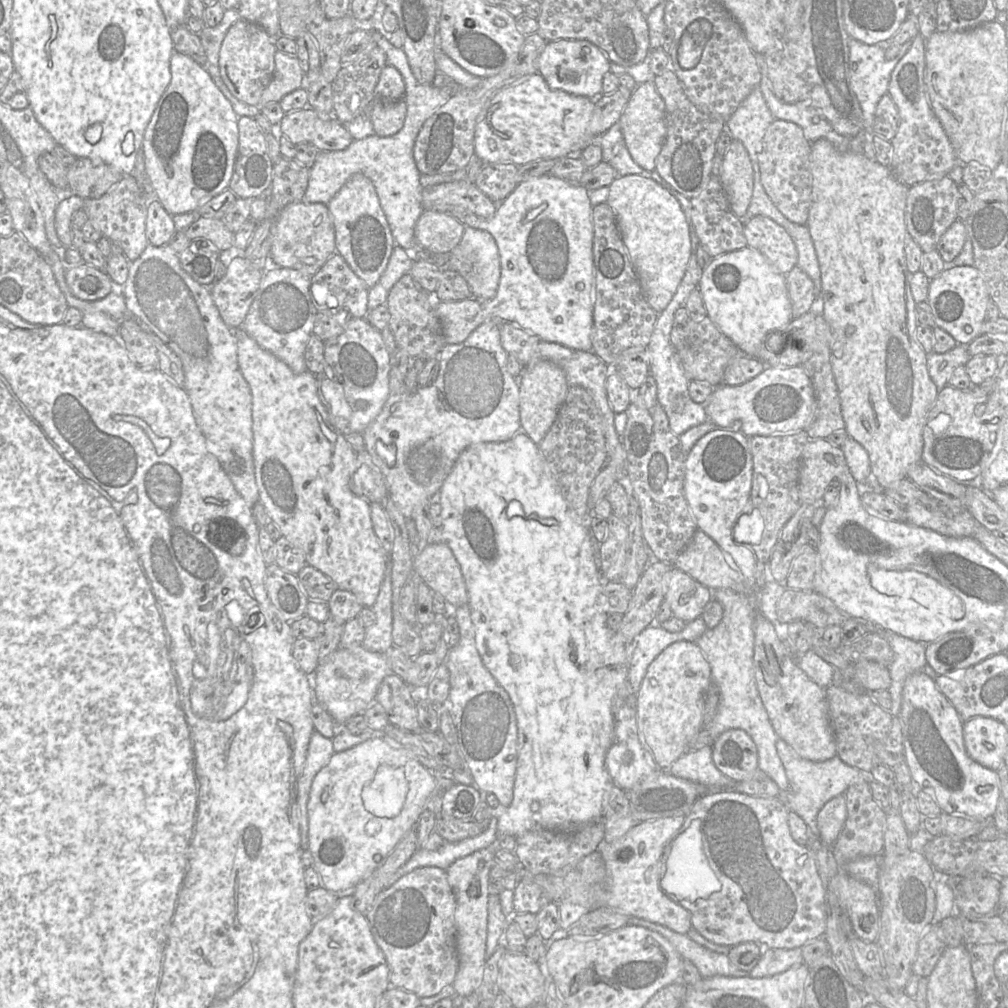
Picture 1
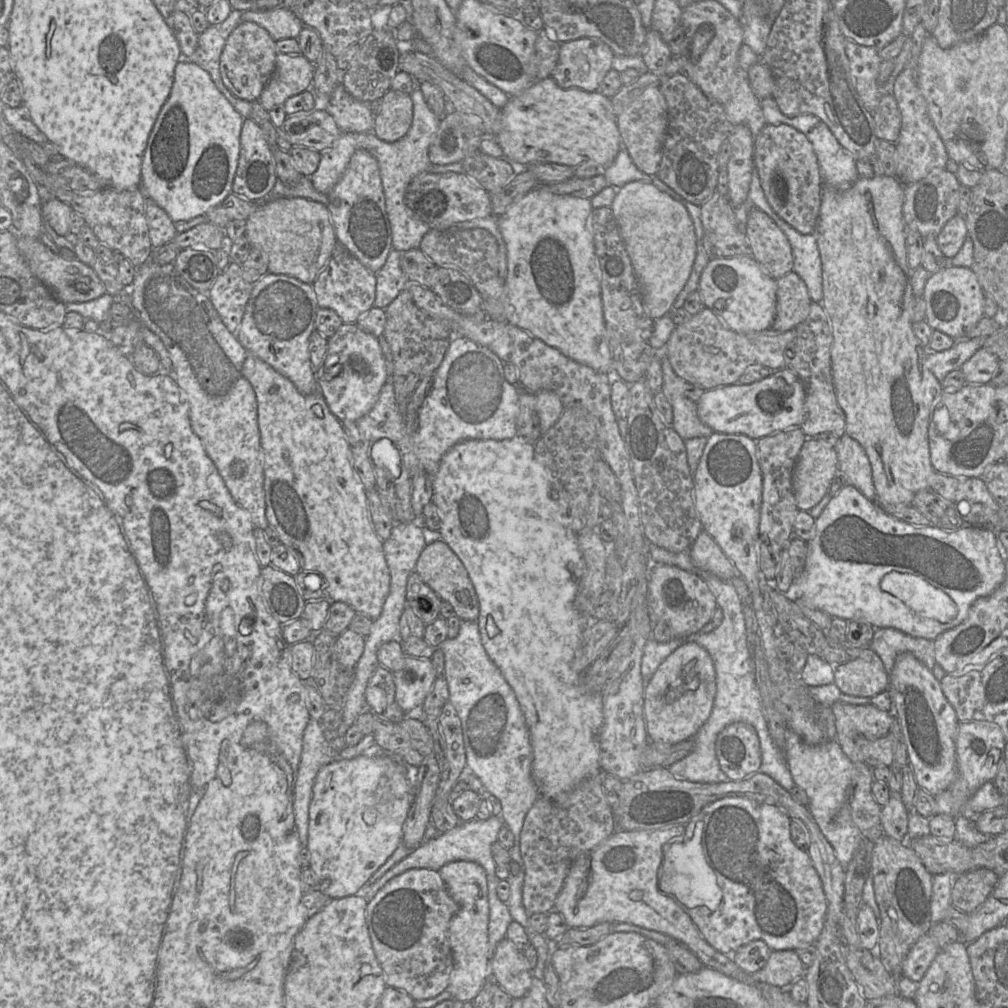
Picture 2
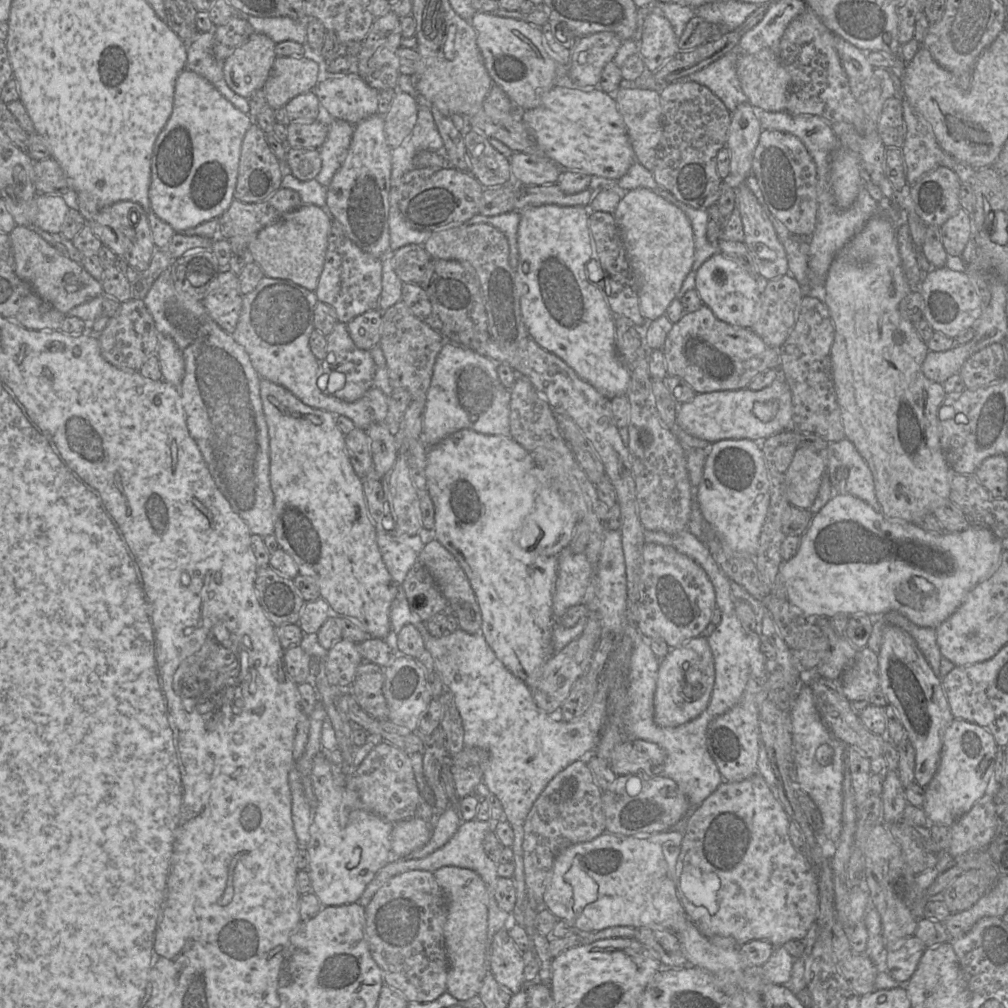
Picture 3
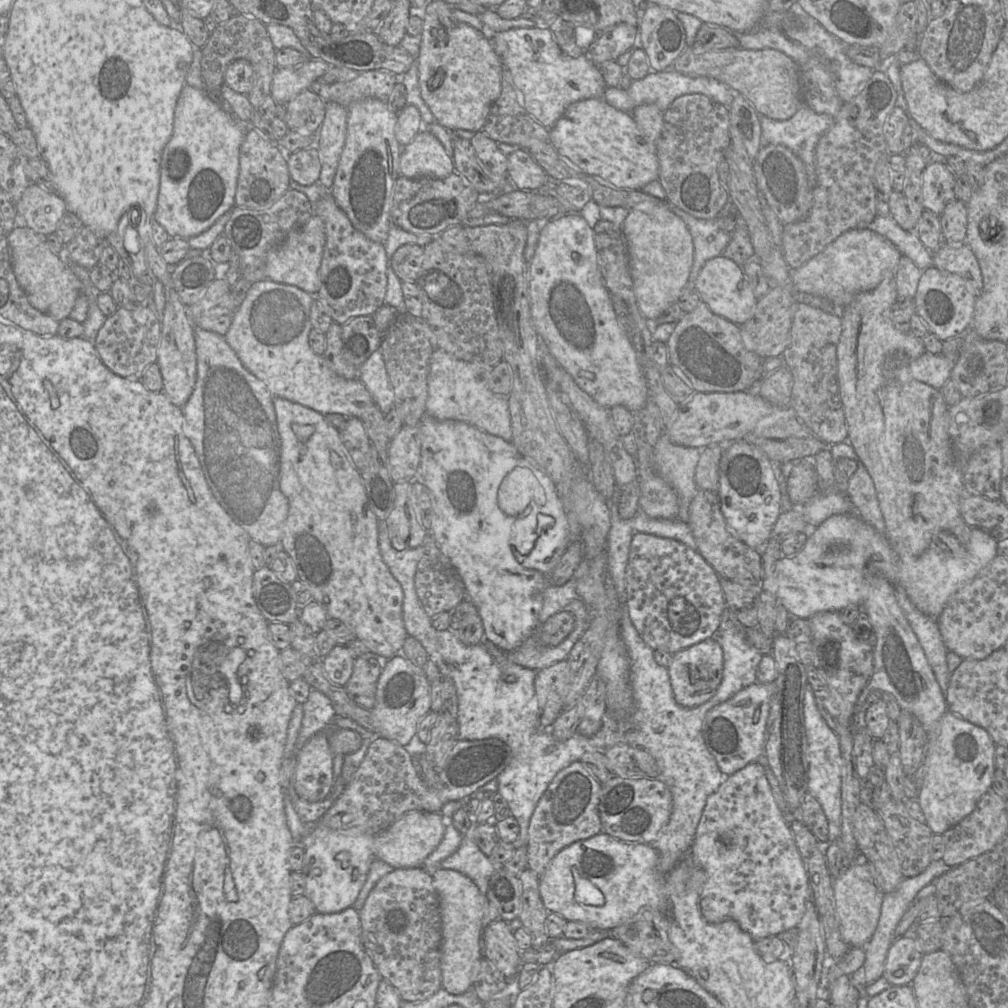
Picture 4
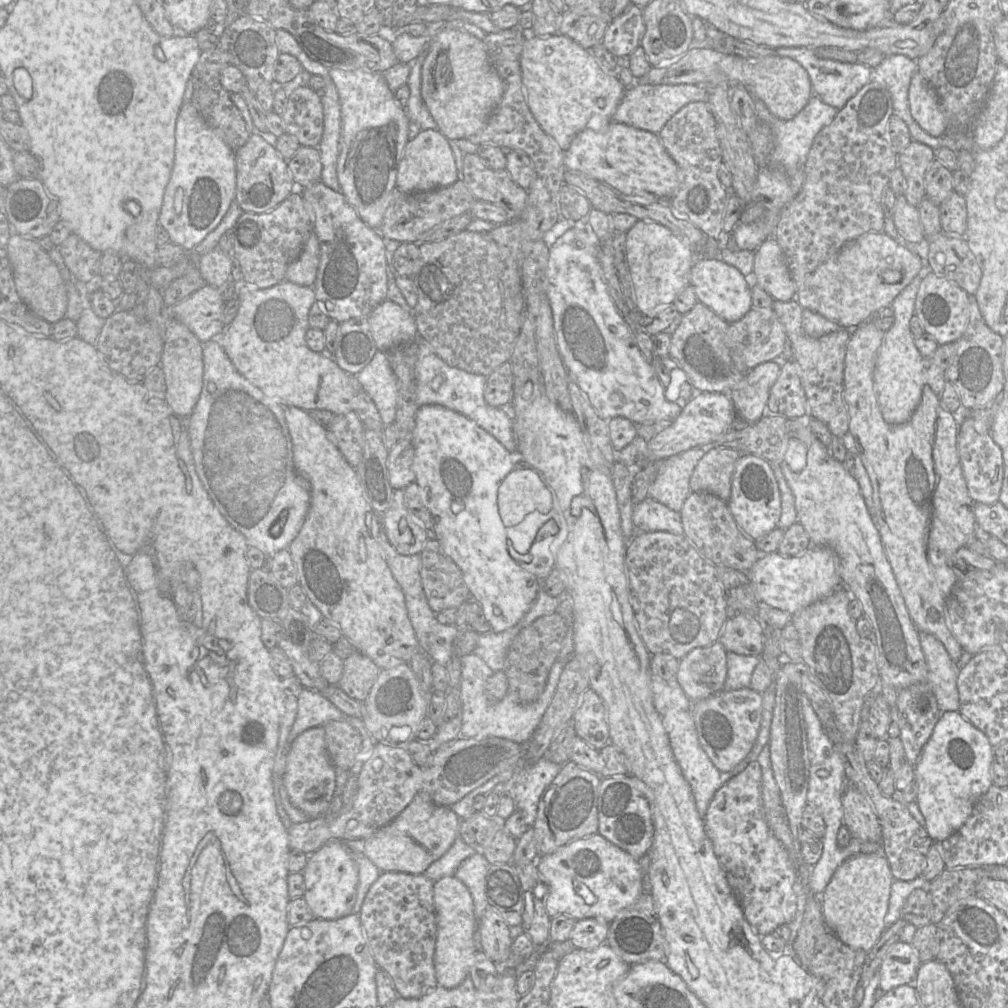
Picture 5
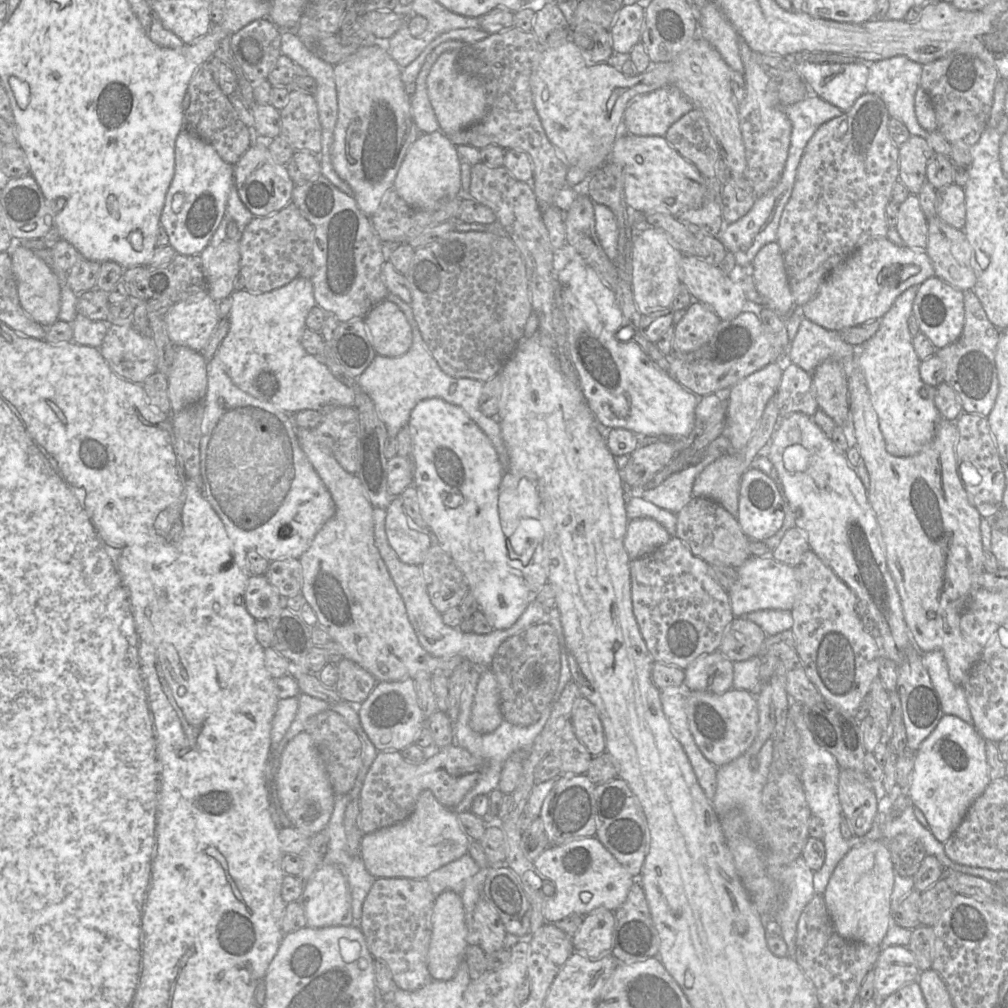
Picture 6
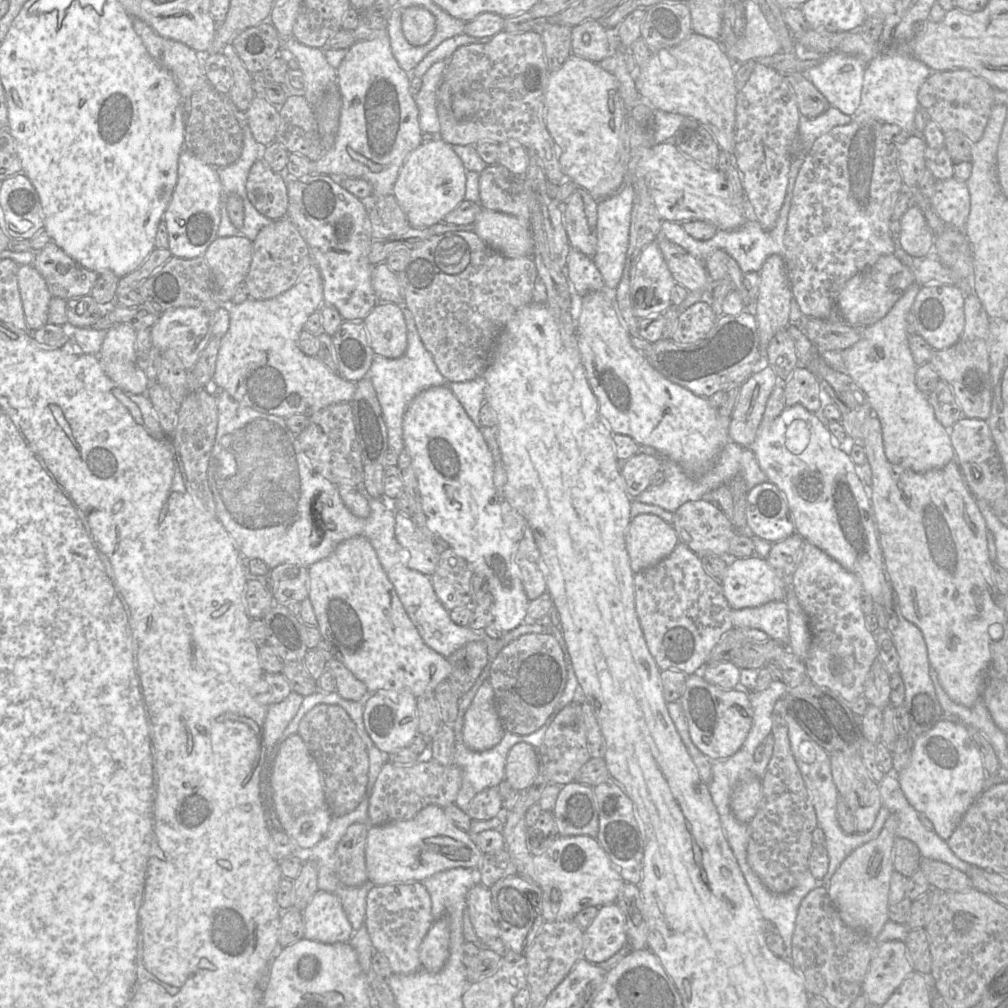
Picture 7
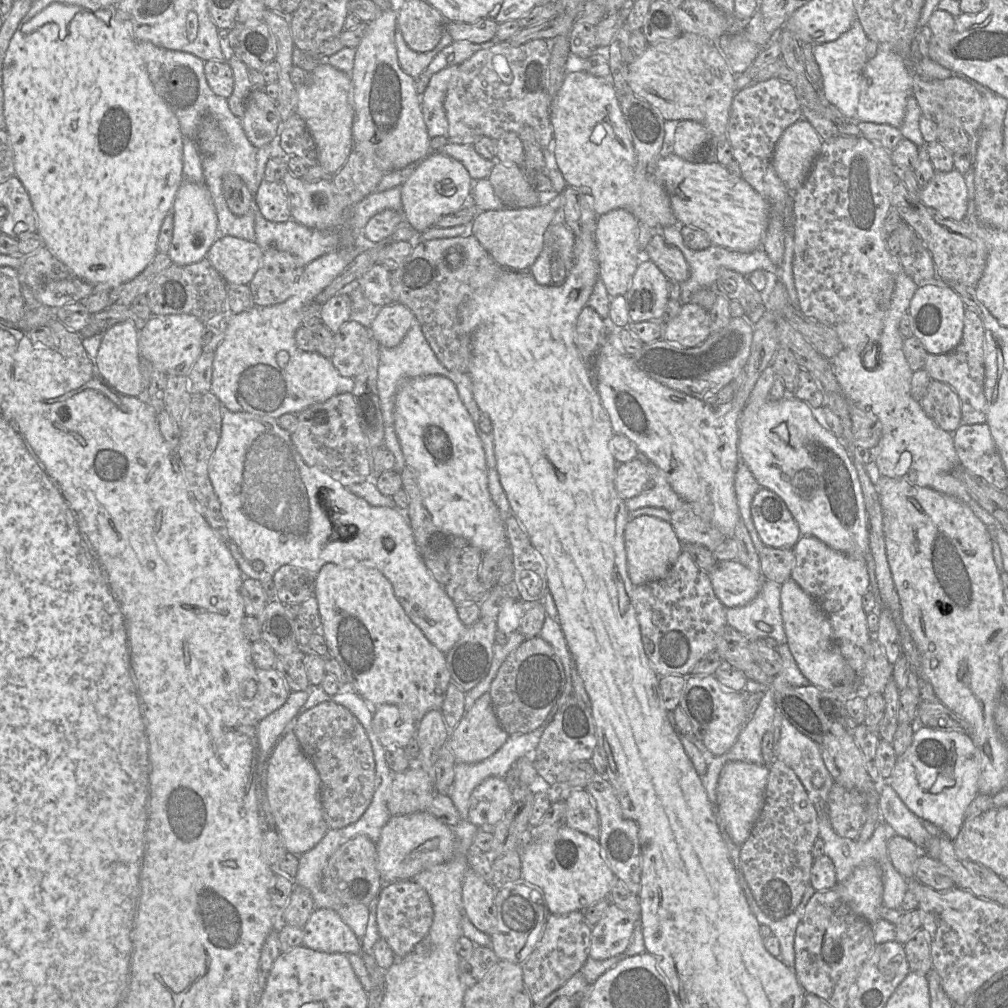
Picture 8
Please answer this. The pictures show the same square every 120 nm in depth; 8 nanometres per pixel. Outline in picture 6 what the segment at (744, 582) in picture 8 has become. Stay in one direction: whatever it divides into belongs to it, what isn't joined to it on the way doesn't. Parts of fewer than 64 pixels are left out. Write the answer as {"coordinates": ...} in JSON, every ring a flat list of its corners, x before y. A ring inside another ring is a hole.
{"coordinates":[[769,555,748,558,737,569,737,580,728,591,728,596,736,618,757,610,791,610,797,601,799,590,797,569,778,562]]}

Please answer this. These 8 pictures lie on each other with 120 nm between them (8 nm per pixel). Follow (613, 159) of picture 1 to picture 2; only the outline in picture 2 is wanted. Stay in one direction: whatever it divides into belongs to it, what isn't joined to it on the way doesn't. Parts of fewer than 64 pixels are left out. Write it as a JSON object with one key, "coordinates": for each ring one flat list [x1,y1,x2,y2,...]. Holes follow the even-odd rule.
{"coordinates":[[622,143,614,161,604,169,604,176,608,184,614,188,620,188,633,181,652,183,652,177,636,167]]}

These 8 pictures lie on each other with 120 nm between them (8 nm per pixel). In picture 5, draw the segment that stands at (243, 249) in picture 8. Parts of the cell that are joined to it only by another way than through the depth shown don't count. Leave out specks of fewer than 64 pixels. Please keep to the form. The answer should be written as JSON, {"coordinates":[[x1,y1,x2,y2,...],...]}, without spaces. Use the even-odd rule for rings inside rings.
{"coordinates":[[215,248,199,257,198,268,207,284,219,288,230,278,233,265,232,254]]}

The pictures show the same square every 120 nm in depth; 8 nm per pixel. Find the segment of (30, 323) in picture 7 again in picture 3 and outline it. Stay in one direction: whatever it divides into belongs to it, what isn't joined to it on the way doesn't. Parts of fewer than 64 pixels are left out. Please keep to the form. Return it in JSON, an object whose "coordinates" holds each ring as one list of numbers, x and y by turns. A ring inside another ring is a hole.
{"coordinates":[[16,225,9,236,16,275,59,312,67,315,74,307,105,295,100,281,93,278,81,264,61,255,35,231,33,226]]}

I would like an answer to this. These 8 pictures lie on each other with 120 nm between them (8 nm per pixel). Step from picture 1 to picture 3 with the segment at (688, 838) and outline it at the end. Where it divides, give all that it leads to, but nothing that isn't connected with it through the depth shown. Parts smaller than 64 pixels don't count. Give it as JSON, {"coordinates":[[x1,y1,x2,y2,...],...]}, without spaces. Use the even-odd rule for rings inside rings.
{"coordinates":[[697,869,689,870,688,883,679,882,678,898,682,903,683,897,687,897,695,906,702,906,713,915,719,910,717,902,719,889,720,883,716,875]]}

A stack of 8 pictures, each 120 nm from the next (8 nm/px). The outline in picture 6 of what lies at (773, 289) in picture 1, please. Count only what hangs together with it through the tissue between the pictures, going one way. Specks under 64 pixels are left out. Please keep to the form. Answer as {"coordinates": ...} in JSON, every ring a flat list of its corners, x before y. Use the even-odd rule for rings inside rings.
{"coordinates":[[683,254,680,280,693,300,709,304,721,320,730,320,742,313,747,299,742,283,732,280,720,267]]}

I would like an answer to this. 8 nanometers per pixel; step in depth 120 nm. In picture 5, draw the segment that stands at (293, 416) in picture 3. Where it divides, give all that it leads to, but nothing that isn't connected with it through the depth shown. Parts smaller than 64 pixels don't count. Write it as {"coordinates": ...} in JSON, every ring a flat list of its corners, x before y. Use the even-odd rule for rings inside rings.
{"coordinates":[[293,406,283,407,286,424,292,440,294,468,296,473,308,482,310,489,310,503,304,523,298,535,288,547,292,556,292,560,297,568,298,583,301,585,307,598,320,610,323,617,337,625,340,628,343,636,348,638,353,643,353,645,357,648,358,652,372,659,372,661,380,669,390,668,400,663,408,663,412,656,421,649,408,616,405,605,404,593,398,582,395,580,385,559,383,558,381,546,379,545,379,529,381,515,377,514,368,503,355,468,353,468,341,454,341,452,331,439,327,428,316,422,308,411]]}

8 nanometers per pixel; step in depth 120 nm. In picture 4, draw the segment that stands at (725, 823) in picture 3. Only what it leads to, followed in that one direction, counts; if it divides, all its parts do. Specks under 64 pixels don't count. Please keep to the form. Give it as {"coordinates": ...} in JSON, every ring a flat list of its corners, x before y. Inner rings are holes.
{"coordinates":[[752,762,728,776,718,789,708,796,689,850,691,862,706,875,697,906,703,919,717,924,731,919,748,933,754,942,797,929,807,902,811,899,810,885,804,862,794,842,788,821,779,810,765,769]]}

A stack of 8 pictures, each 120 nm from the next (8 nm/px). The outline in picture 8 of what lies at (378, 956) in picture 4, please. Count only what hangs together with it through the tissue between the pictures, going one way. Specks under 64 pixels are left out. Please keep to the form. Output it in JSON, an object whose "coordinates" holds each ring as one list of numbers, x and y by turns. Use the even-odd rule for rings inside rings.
{"coordinates":[[412,879,383,883,376,917,380,938,387,942,396,958,403,958,427,937,433,922,433,906,426,890]]}

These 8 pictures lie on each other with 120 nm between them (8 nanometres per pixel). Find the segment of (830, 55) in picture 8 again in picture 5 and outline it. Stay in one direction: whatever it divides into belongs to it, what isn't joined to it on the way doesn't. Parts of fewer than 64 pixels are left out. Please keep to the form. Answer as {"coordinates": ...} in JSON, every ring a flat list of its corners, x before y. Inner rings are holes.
{"coordinates":[[780,47,774,51,775,55,790,58,800,64,808,74,812,94,837,110,842,109,851,97,871,81,872,68,864,64,822,59,816,56,814,49,807,47]]}

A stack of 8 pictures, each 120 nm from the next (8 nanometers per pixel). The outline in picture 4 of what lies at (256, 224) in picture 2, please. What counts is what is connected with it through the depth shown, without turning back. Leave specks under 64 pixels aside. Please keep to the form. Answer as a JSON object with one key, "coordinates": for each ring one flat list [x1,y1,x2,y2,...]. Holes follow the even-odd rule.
{"coordinates":[[313,213,305,224,291,231,285,240,269,251,266,258,266,279,289,284,316,297,320,288,319,270,325,246,325,225]]}

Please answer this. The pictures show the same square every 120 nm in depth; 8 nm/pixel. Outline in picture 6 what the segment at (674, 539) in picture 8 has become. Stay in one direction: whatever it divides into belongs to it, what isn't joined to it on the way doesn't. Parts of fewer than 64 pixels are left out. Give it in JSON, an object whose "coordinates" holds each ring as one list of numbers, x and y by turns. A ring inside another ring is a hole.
{"coordinates":[[641,517,629,520,624,548,631,560,646,556,667,543,671,535,656,520]]}

